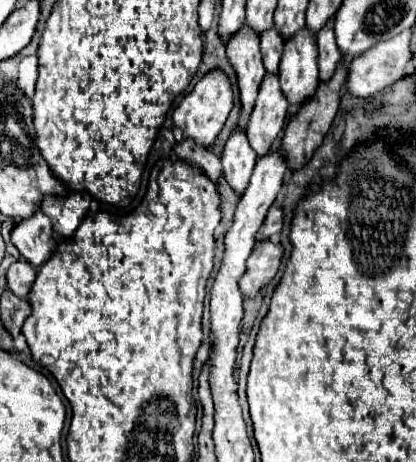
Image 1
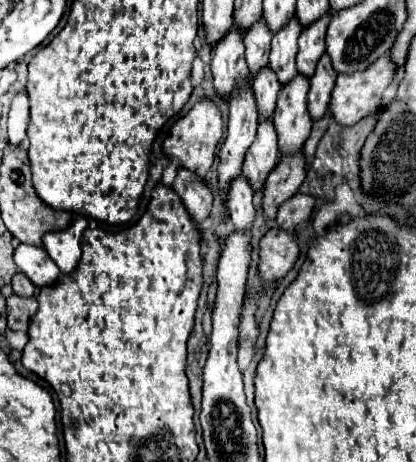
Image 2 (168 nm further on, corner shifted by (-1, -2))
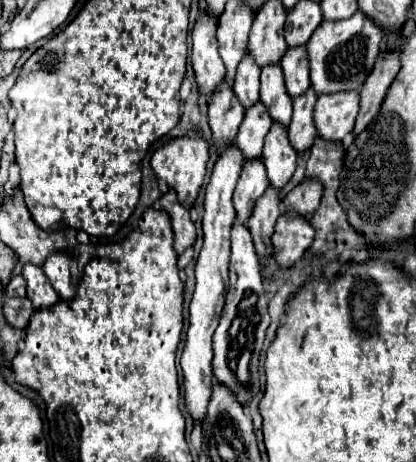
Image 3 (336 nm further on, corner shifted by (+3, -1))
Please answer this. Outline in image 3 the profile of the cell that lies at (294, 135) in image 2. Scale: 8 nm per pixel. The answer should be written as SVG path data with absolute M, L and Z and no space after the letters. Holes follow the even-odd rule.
M272 123L270 131L264 139L262 157L264 157L270 185L284 187L296 169L298 151L292 147L288 129L282 123Z

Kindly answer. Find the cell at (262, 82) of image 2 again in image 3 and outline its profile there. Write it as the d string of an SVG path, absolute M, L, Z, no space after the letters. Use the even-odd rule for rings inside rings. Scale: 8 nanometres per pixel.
M258 101L246 109L244 121L236 135L236 145L240 147L240 151L244 153L246 159L262 155L264 137L266 137L270 125L272 125L272 119L262 101Z

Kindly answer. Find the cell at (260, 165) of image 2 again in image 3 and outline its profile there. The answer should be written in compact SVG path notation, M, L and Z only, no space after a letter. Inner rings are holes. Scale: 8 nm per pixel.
M256 157L244 163L242 167L242 175L240 181L236 185L234 191L234 207L236 207L236 217L240 221L248 221L248 215L252 215L254 209L254 201L266 191L266 187L270 185L268 177L266 177L266 167L264 167L264 159Z

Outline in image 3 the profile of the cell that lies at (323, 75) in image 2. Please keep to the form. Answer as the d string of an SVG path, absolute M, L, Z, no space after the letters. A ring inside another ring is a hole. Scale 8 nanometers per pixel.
M308 87L306 93L294 99L294 115L288 125L288 133L292 139L292 145L298 153L310 149L316 137L316 125L314 125L314 105L316 105L316 91L314 87Z

